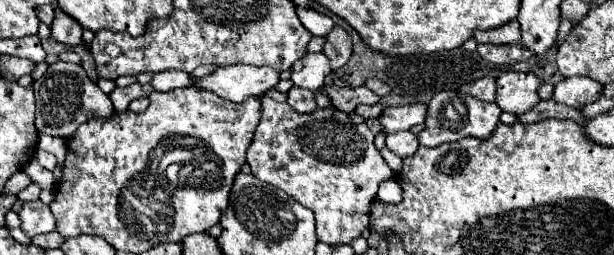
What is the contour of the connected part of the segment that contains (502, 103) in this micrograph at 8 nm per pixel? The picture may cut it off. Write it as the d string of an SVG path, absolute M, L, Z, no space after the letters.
M505 72L497 78L497 96L495 104L503 112L523 114L531 110L537 102L537 88L541 80L531 72Z

